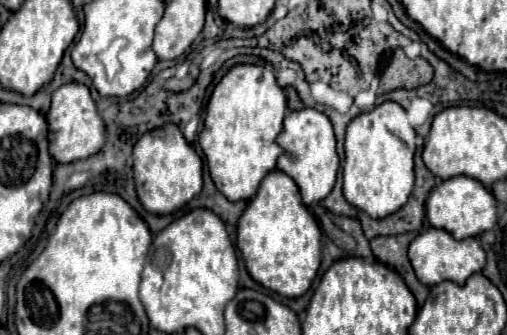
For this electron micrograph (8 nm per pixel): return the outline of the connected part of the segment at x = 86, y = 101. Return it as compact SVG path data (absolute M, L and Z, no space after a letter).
M70 82L62 84L52 92L52 106L46 114L48 120L48 142L50 154L56 162L68 164L80 158L88 158L96 154L104 146L104 122L98 116L96 102L90 96L90 90L84 84Z

